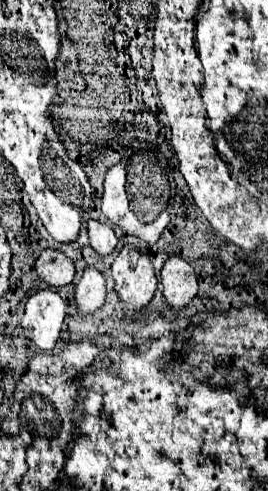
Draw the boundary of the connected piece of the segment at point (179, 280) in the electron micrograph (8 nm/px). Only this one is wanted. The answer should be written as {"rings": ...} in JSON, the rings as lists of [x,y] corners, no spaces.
{"rings":[[[171,257],[161,269],[163,297],[171,309],[185,309],[197,295],[197,277],[193,267],[181,257]]]}

